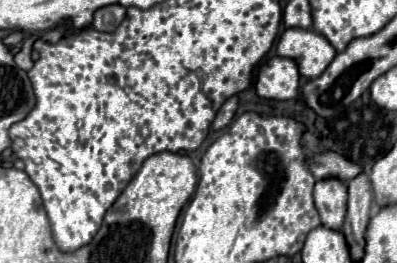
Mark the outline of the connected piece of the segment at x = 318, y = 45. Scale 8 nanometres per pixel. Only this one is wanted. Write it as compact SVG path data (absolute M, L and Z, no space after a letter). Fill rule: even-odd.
M286 28L276 44L276 52L278 56L292 58L298 64L300 74L306 78L322 74L336 56L336 50L324 36L304 28Z

